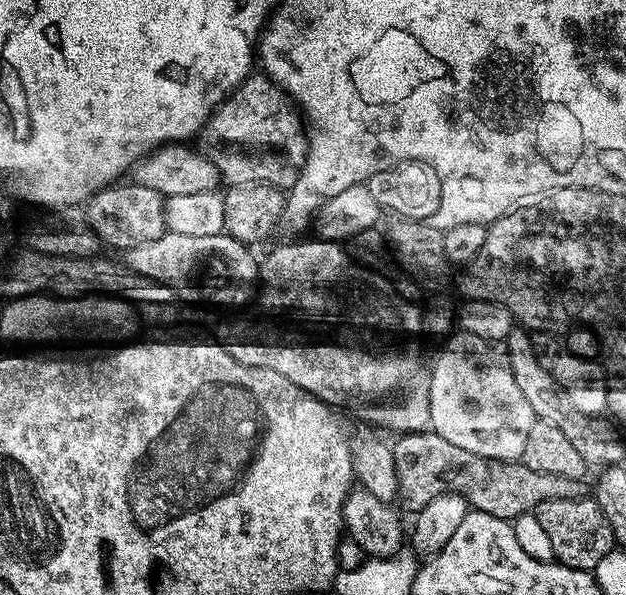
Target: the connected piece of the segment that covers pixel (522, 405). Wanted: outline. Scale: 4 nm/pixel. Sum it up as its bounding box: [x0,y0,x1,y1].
[427,333,537,462]

